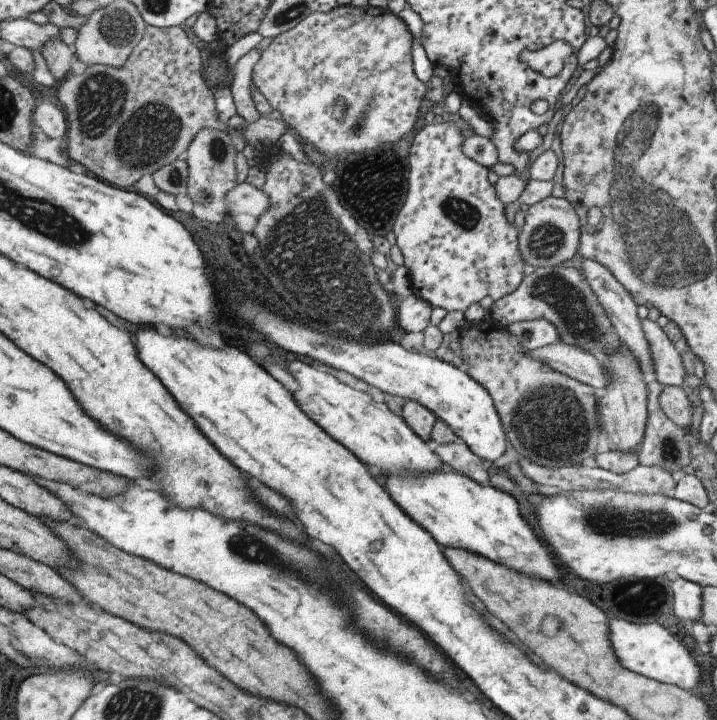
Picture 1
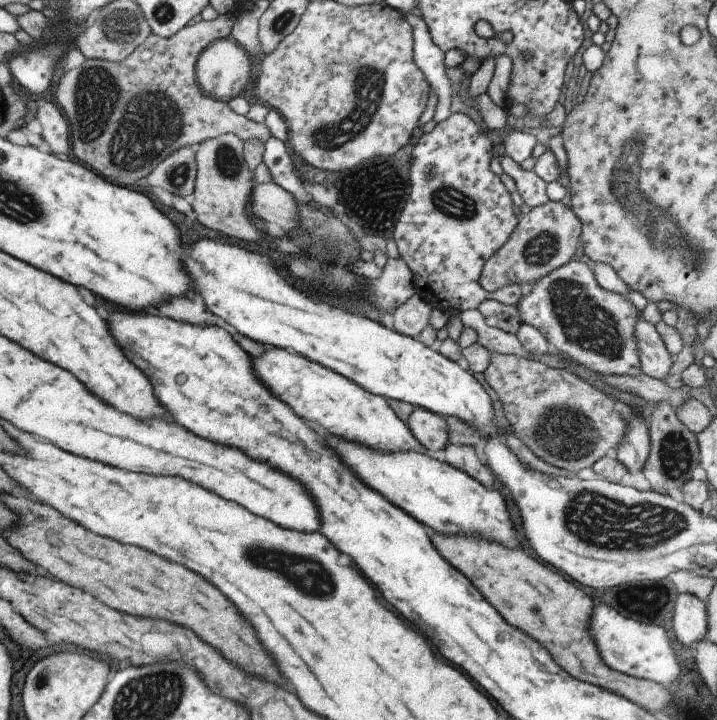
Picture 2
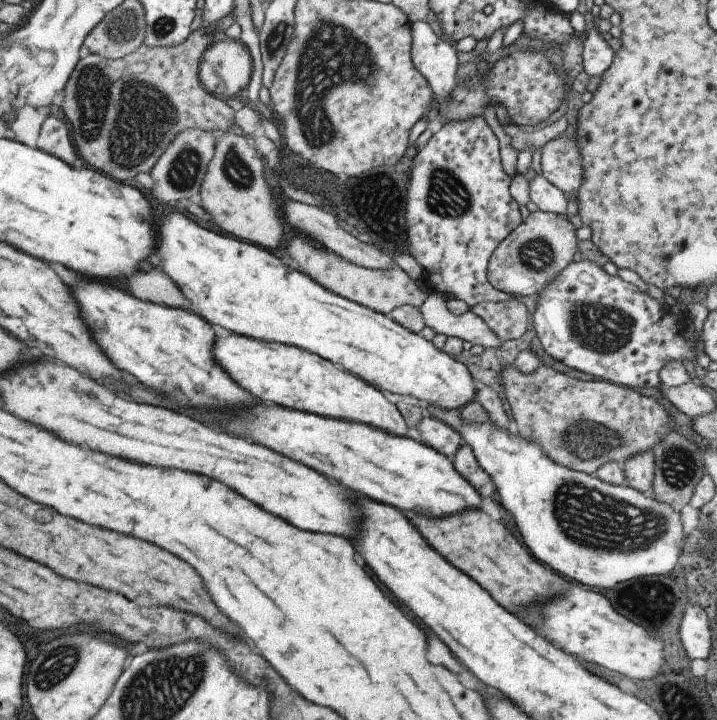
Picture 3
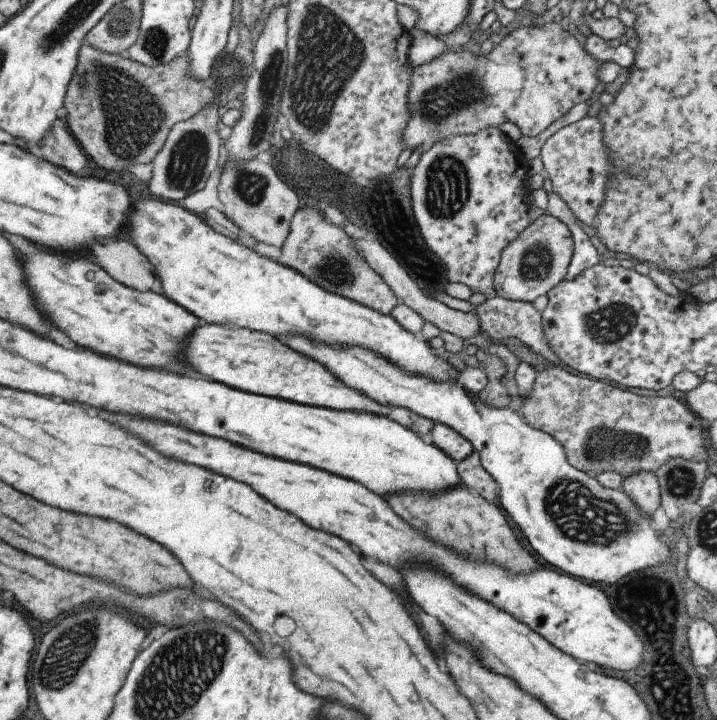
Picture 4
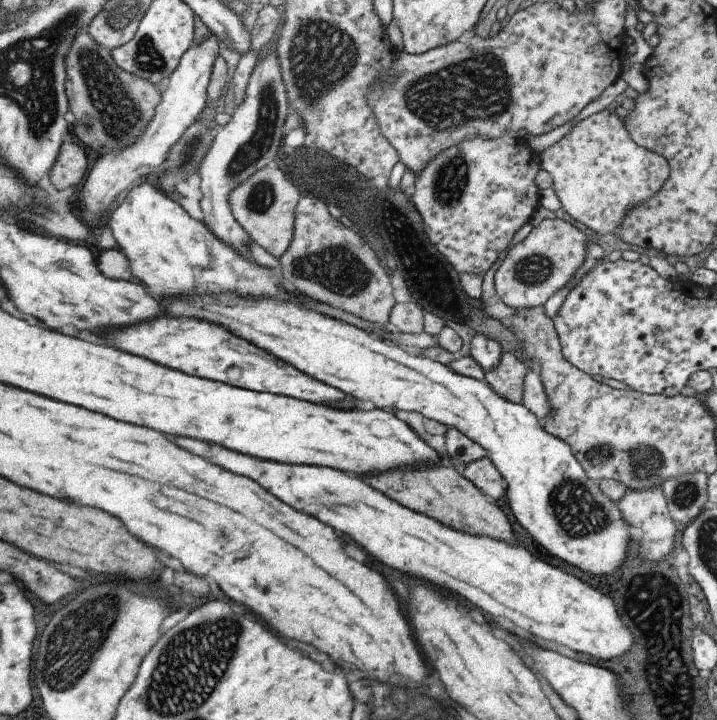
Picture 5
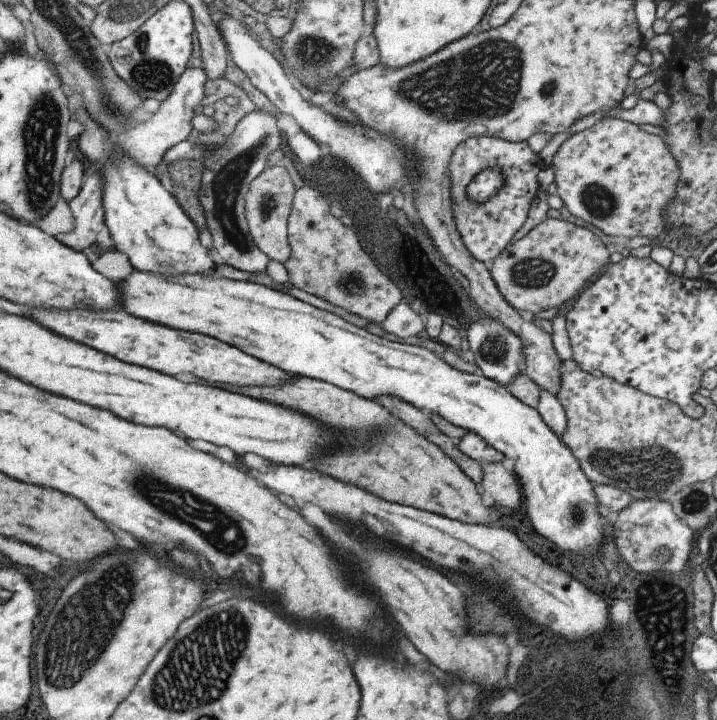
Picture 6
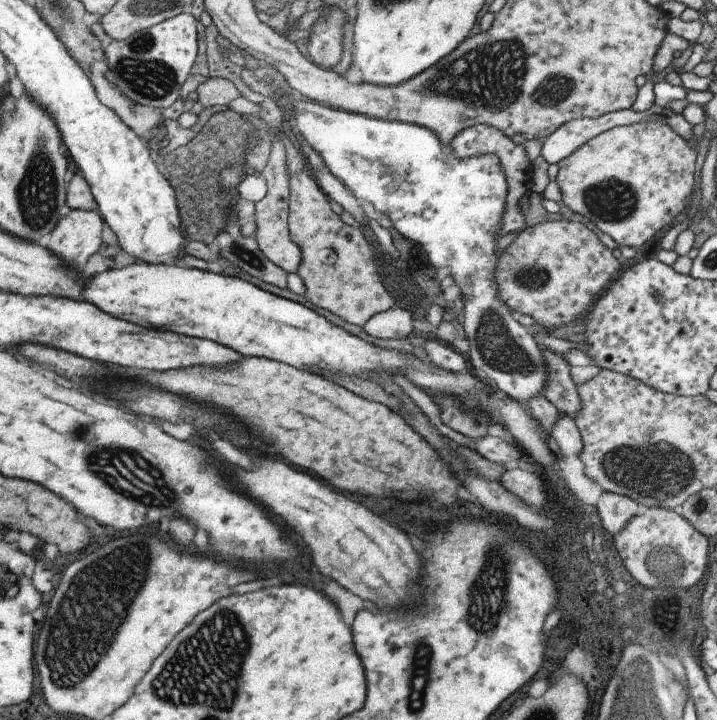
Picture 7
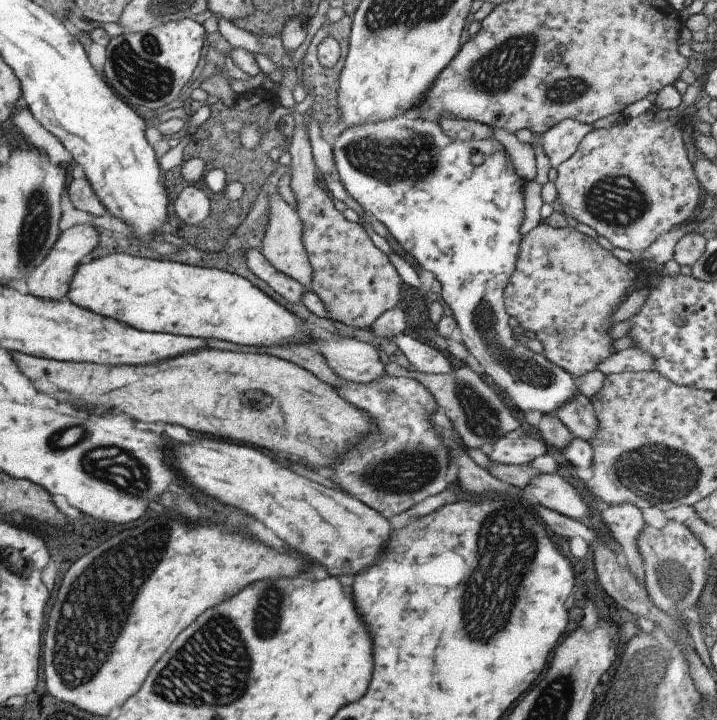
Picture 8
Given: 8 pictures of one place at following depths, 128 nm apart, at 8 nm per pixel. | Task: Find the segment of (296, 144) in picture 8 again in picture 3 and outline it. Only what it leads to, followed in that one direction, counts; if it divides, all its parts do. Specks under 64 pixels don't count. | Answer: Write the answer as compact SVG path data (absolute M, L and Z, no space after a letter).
M298 233L287 234L286 238L289 240L287 254L289 254L289 258L297 262L301 272L305 272L305 275L325 290L376 313L387 315L391 309L403 305L421 306L429 292L418 281L409 278L397 265L389 265L385 270L364 269L337 257L322 245L315 244L308 237L303 237Z

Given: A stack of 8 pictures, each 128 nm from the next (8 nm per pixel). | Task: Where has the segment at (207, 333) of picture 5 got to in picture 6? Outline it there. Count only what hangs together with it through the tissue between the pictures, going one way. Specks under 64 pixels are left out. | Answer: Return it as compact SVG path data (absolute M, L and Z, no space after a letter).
M33 310L31 320L39 322L41 326L45 326L47 330L51 330L59 336L87 344L87 346L101 350L109 356L115 356L123 362L153 368L153 370L169 376L185 372L201 381L235 388L273 387L274 385L284 385L292 380L292 376L287 371L252 357L236 346L204 334L175 330L149 322L123 310Z

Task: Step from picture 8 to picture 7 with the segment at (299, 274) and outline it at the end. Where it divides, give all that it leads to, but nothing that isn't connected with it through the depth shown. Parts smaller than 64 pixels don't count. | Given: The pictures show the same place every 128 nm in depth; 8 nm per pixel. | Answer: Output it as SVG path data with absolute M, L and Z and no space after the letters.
M275 141L271 151L267 152L265 166L260 172L261 178L266 182L266 194L259 201L253 202L254 214L251 218L255 223L253 238L263 256L285 272L294 272L300 261L300 250L291 242L288 231L287 215L290 191L288 182L290 177L284 156L283 145Z

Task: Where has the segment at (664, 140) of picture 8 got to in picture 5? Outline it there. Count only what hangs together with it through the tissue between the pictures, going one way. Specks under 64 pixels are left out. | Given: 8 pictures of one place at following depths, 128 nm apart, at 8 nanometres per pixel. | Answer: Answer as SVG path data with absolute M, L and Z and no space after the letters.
M606 108L577 121L562 138L550 144L538 157L538 168L550 174L552 189L561 206L575 222L591 228L597 234L615 234L627 209L645 200L661 188L668 175L666 160L654 152L637 146L615 113Z

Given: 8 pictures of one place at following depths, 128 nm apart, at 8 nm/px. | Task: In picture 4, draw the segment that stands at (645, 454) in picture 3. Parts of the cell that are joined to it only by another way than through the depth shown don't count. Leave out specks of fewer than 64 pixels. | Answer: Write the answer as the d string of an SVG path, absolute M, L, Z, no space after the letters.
M639 471L627 475L622 479L621 490L636 504L636 507L647 516L652 518L653 511L660 506L660 488L656 473Z

